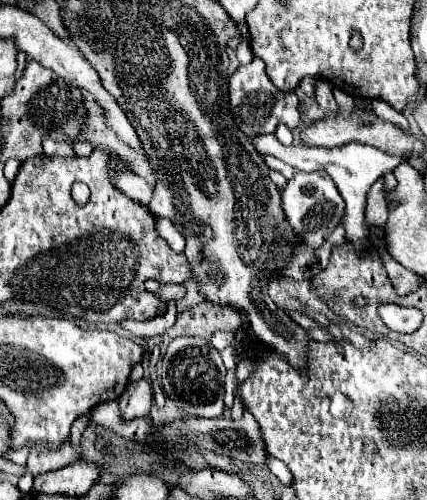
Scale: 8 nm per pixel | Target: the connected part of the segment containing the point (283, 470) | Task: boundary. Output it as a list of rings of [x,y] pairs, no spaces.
[[[266,454],[266,466],[270,468],[270,472],[272,472],[282,484],[292,484],[292,474],[290,474],[290,470],[288,470],[280,460],[276,460],[272,454]]]

